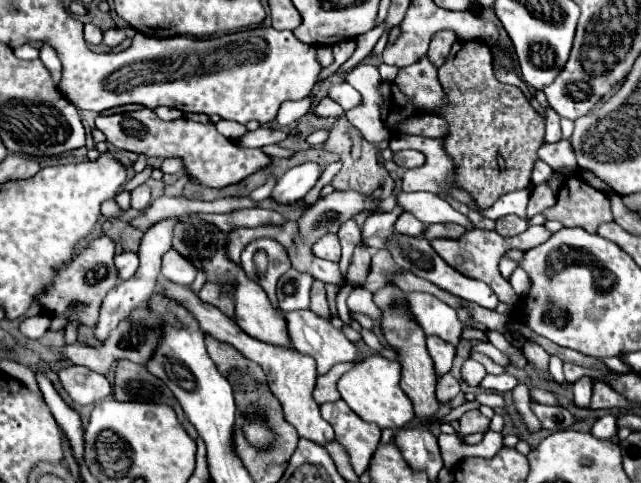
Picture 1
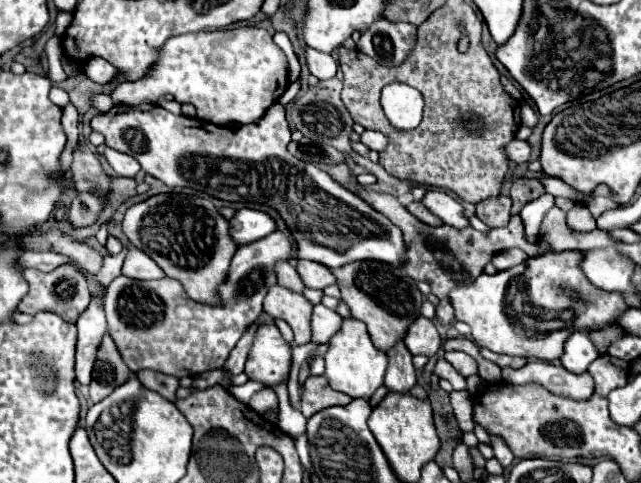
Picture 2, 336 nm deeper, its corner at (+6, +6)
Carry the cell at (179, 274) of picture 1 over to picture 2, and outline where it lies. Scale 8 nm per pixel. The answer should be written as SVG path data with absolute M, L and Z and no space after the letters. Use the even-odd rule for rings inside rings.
M129 246L125 262L123 262L123 274L127 278L137 278L137 280L155 280L155 278L165 278L163 270L141 250Z

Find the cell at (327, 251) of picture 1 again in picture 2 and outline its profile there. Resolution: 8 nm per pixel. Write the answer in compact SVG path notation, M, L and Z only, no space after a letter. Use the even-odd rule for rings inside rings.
M299 260L297 272L299 272L299 276L301 276L301 280L307 288L323 290L323 288L335 284L335 276L331 274L331 270L323 264L317 264L317 262L311 262L311 260Z

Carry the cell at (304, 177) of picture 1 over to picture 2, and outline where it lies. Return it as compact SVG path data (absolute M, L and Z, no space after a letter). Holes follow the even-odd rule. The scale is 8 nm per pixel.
M243 208L229 220L229 234L237 246L251 244L255 240L261 240L269 236L275 230L275 222L259 210Z

